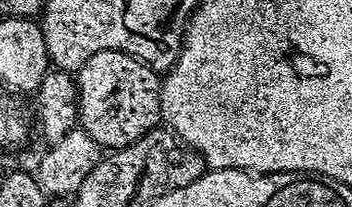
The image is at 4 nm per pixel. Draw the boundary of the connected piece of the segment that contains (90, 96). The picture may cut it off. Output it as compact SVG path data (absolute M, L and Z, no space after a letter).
M100 51L91 57L80 71L76 72L77 80L77 117L80 130L86 131L98 145L110 152L129 146L139 141L148 131L162 122L161 118L161 79L158 72L150 69L146 63L140 63L122 51Z

